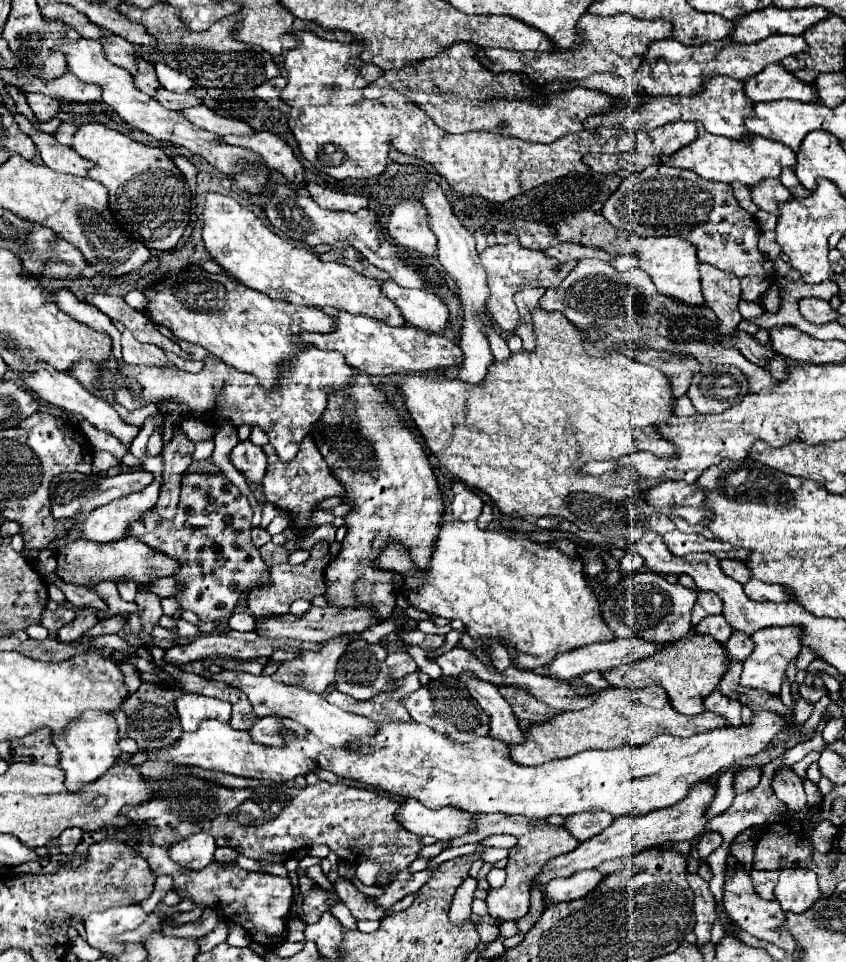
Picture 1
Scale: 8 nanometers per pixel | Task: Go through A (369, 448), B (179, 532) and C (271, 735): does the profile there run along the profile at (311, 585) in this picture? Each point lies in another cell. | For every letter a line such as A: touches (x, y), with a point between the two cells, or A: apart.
A: touches (324, 577)
B: touches (260, 584)
C: apart

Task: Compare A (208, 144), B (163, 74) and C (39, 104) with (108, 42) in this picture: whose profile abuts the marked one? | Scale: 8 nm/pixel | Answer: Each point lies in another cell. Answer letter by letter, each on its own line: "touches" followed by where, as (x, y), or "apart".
A: touches (112, 62)
B: apart
C: apart

